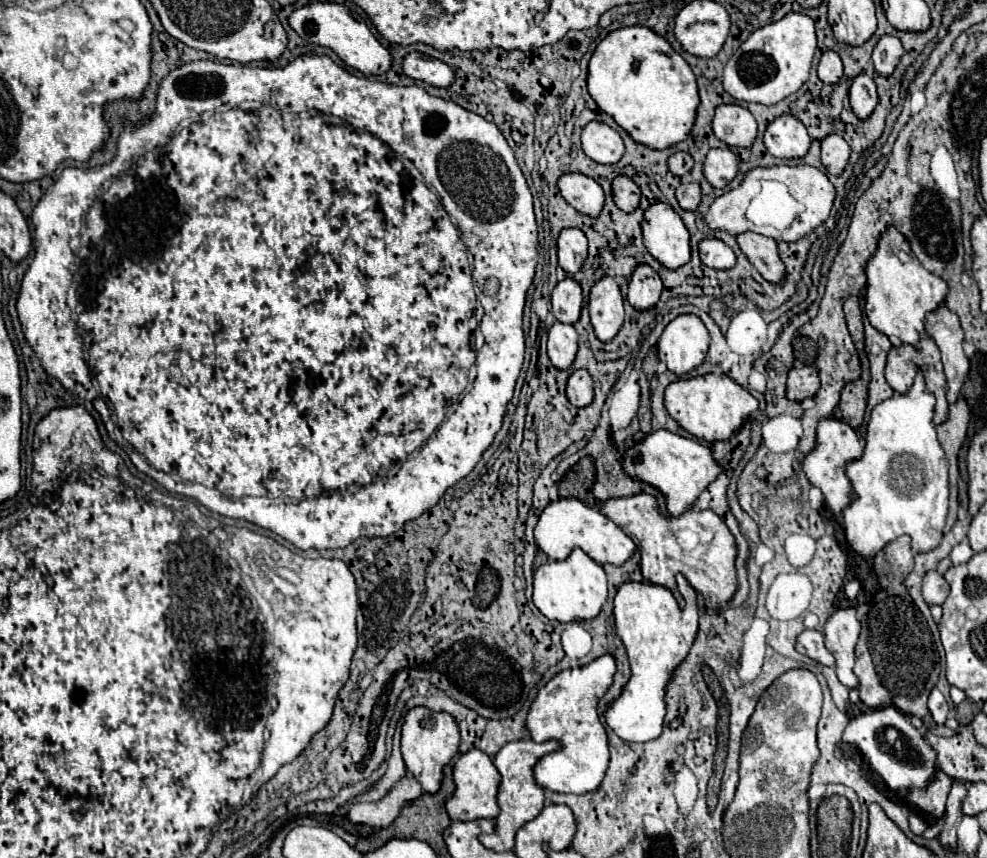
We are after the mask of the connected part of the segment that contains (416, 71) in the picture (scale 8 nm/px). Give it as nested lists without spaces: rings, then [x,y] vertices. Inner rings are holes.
[[[416,52],[404,58],[404,74],[438,88],[448,88],[454,82],[454,70],[448,64],[436,58],[420,56]]]

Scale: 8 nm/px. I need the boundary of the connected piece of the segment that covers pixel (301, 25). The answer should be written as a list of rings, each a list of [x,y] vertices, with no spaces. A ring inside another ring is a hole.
[[[308,4],[304,8],[298,8],[290,14],[290,26],[308,42],[326,46],[338,54],[340,60],[344,60],[350,68],[360,70],[366,76],[382,76],[392,66],[392,54],[388,48],[384,48],[378,38],[370,32],[364,20],[358,20],[352,16],[352,12],[342,4]]]

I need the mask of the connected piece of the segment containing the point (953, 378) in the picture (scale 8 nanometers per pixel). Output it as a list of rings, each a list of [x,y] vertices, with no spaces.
[[[944,304],[926,316],[926,334],[938,344],[942,352],[944,374],[948,378],[948,402],[954,404],[960,398],[960,390],[968,380],[970,360],[962,348],[964,332],[960,320]]]

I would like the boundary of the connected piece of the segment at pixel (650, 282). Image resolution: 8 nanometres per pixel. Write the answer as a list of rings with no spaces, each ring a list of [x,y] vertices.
[[[640,264],[630,278],[630,288],[626,294],[630,306],[638,312],[650,310],[660,300],[660,292],[662,292],[660,276],[650,266]]]

